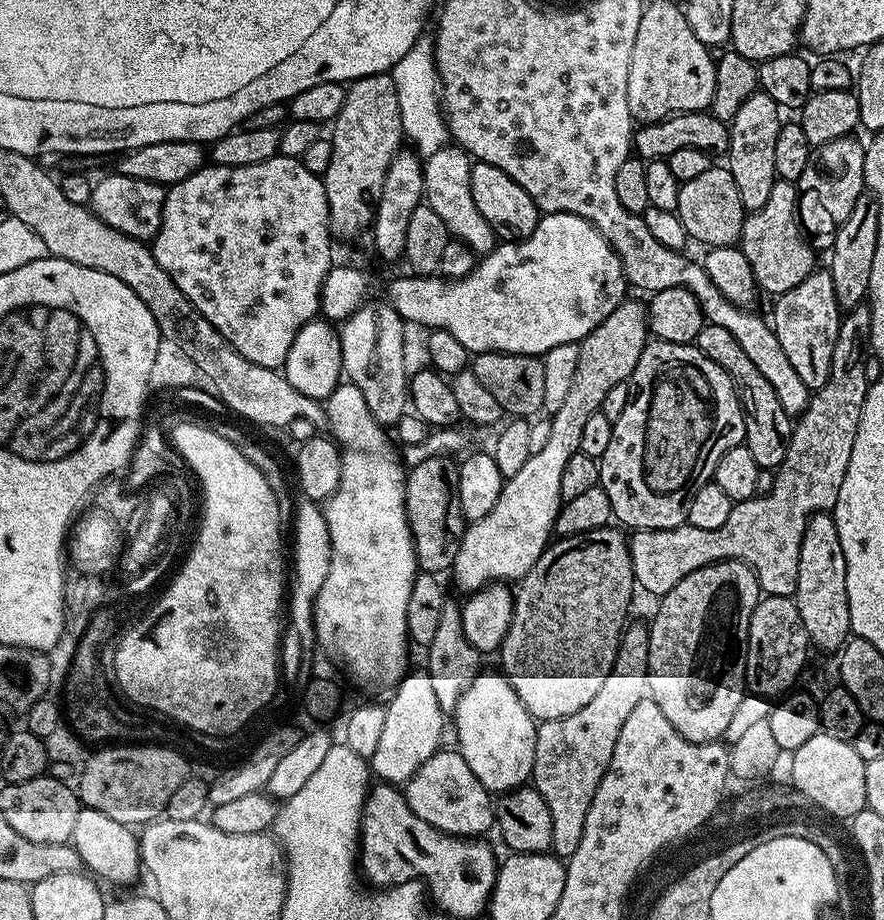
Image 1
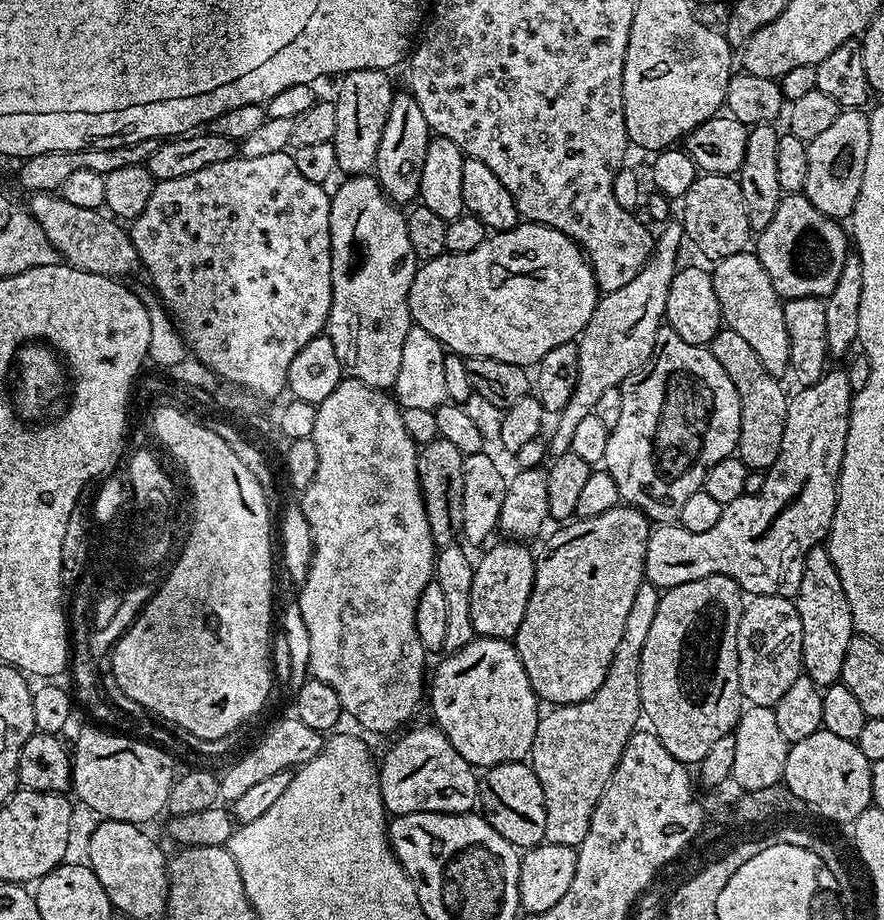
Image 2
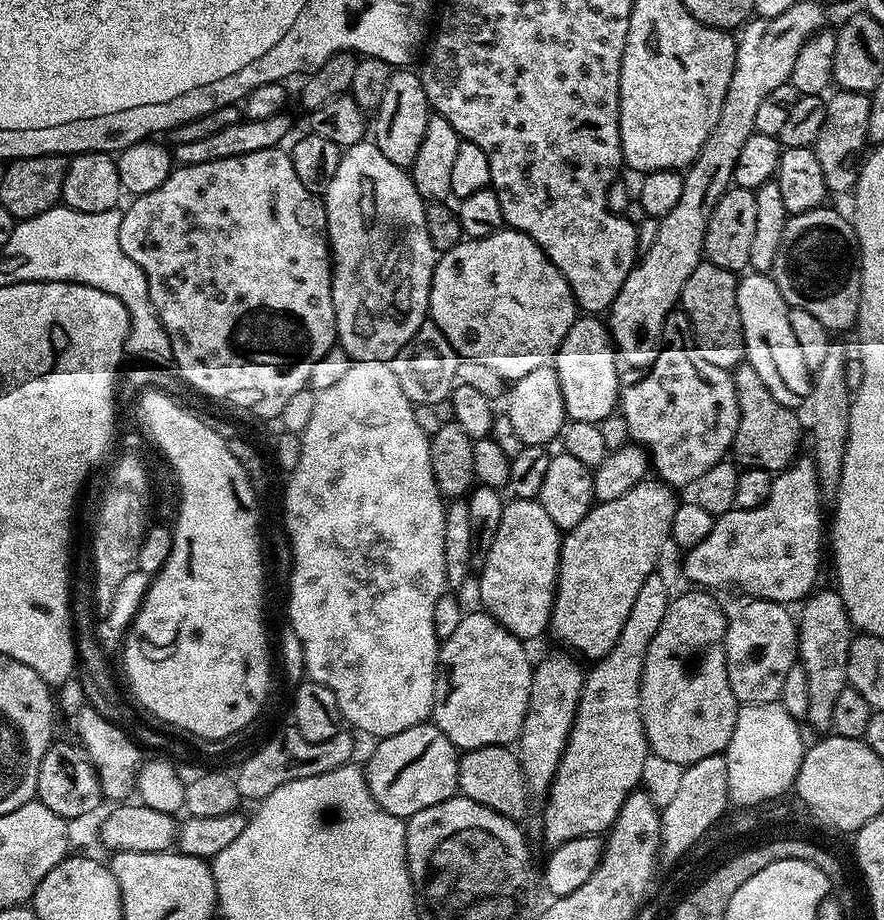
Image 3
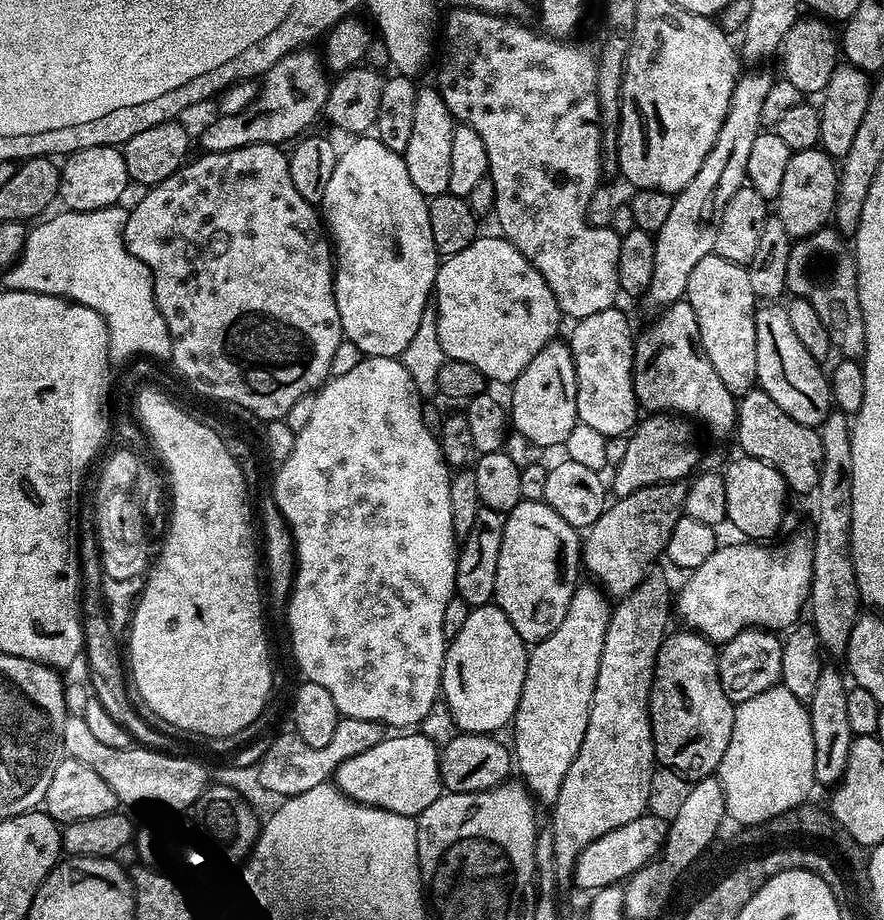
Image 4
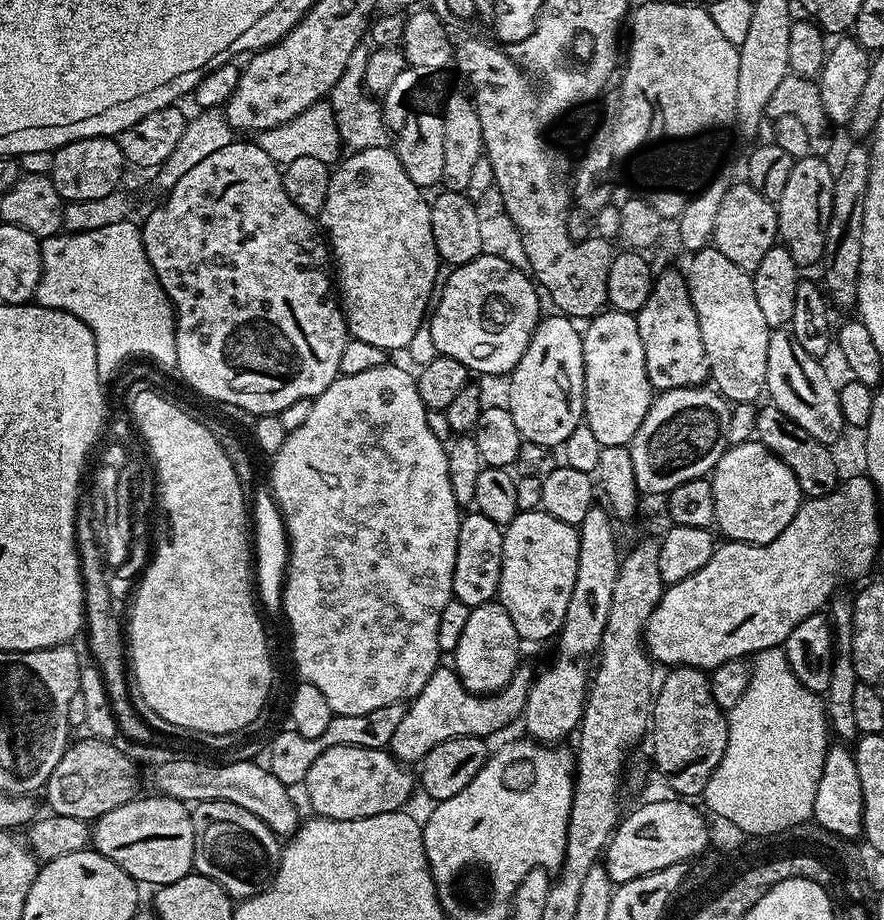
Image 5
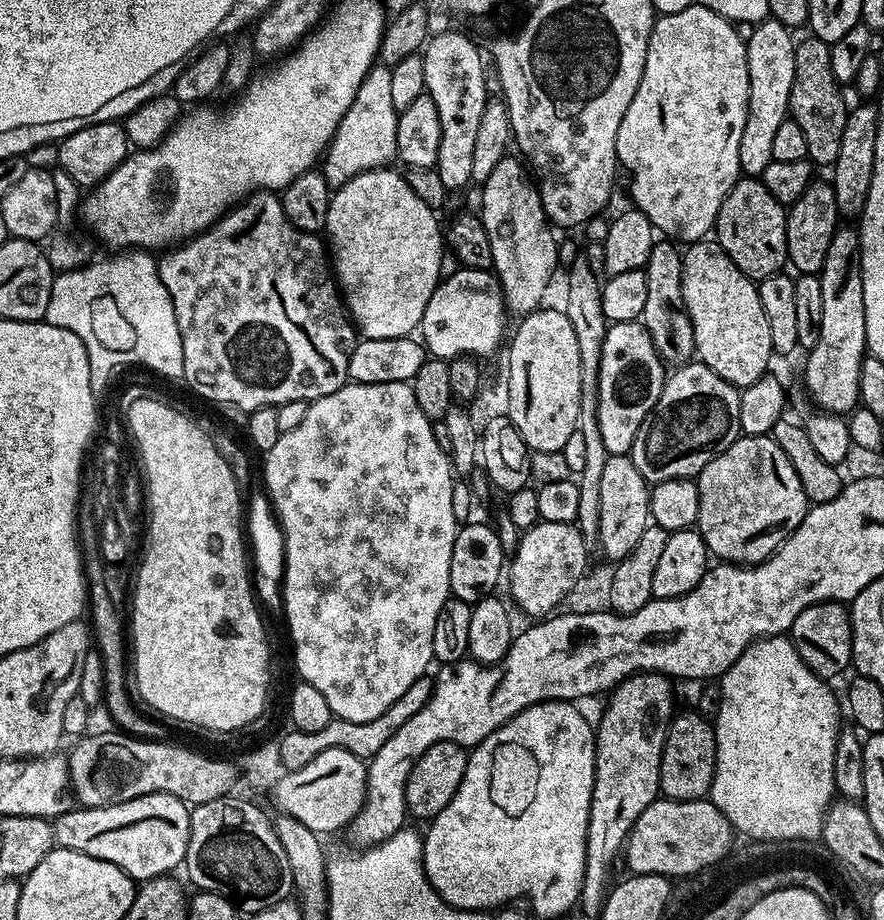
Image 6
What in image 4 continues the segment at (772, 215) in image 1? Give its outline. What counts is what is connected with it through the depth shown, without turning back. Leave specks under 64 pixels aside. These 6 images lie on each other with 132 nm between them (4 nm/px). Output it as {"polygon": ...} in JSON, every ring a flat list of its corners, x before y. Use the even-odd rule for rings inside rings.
{"polygon":[[825,226,814,234,801,236,790,250,790,262,786,266,787,291,795,299,810,302,826,325,833,349,844,358,863,357,866,350,866,322,862,318,862,306,858,302,858,282,856,281,856,258,851,247,844,245,845,237,835,227]]}

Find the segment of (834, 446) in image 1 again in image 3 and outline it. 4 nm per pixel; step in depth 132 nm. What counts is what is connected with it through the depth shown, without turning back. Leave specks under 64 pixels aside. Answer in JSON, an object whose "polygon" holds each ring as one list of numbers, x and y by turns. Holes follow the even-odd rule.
{"polygon":[[804,454,793,460,789,468,785,468,783,472,777,472,772,477,772,485,770,486,770,498,766,498,766,502,762,502,762,506,757,508,733,508,732,511,716,517,716,525,710,530,710,534,706,538,702,538,702,542,698,542,698,546,687,549,683,553,684,556,684,576,689,580,689,585,699,586,704,590,717,590,716,588,724,588,729,584,732,588,741,588,748,598,757,600,773,600,785,606,792,606,792,603,803,601,817,587,816,579,820,576,820,547,826,544,826,516,824,520,824,507,826,501,820,495,820,483,818,482,818,474,816,473,816,461,811,455]]}

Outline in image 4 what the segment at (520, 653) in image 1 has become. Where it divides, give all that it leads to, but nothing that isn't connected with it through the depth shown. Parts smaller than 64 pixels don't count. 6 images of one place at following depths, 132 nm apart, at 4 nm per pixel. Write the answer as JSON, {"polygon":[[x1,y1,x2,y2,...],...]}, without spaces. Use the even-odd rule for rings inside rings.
{"polygon":[[671,480,669,484,651,484,634,494,613,499,604,513,586,529,582,536,582,568,603,588,609,597,630,594,644,577,653,571,656,559,664,556,674,521,684,515,686,490,684,480]]}

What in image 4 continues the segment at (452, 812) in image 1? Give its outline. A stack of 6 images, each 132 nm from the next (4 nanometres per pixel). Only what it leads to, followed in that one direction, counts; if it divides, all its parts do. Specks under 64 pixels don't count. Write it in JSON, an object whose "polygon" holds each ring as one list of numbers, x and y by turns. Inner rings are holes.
{"polygon":[[408,730,403,734,388,734,378,746,370,746,362,754,354,754,354,758,346,758,337,766,334,773,334,783,342,794,346,794,351,800,357,800,360,804,369,804,371,808,381,808,394,814,419,817,442,795,440,782,440,754,438,744,435,744,428,736,416,732,420,730]]}

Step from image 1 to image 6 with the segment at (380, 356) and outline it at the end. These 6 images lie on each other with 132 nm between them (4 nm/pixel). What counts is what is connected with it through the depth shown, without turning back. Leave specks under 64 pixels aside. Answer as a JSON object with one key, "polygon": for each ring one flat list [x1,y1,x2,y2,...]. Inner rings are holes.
{"polygon":[[391,167,372,168,360,176,355,176,348,184,335,189,332,193,330,210,326,214,326,240,330,245,330,264,334,269,334,279,346,301,346,311,359,335,365,340,370,338,398,338,399,336,412,336,419,329,420,319,426,310,426,302,430,302,430,294,434,294,437,284,440,283,439,262,446,255,446,244,442,239,442,224,436,221,432,208,399,176,391,172]]}

